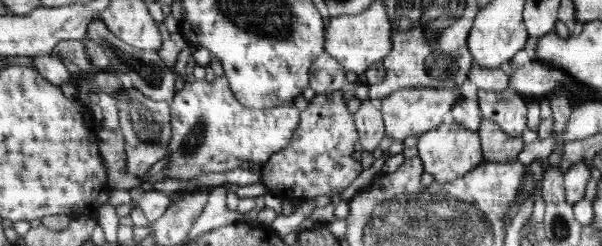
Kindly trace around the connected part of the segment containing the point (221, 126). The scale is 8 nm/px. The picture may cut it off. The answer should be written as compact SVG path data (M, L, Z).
M225 76L215 77L212 82L204 78L185 83L183 90L176 92L170 102L170 115L172 134L169 140L169 152L167 152L170 161L163 170L164 180L167 178L191 180L200 174L229 172L234 168L246 166L248 163L257 163L262 166L275 152L287 147L295 128L299 126L299 110L293 104L265 108L265 110L245 108L235 98Z

